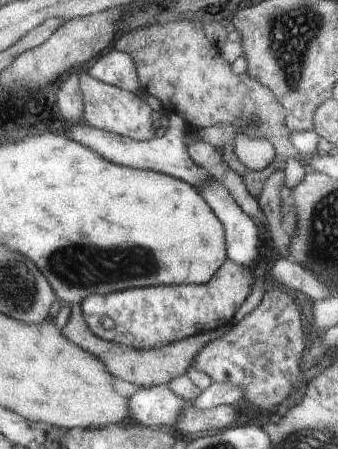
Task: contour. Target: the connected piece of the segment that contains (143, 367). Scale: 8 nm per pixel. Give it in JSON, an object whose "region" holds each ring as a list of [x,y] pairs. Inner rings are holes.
{"region":[[[79,304],[73,305],[68,321],[61,327],[62,335],[69,339],[74,345],[80,347],[84,351],[91,353],[104,363],[108,373],[113,377],[120,377],[130,383],[135,383],[142,388],[146,385],[159,386],[160,384],[168,385],[168,383],[175,377],[187,373],[191,367],[194,358],[200,353],[200,350],[209,341],[222,337],[228,329],[215,329],[206,333],[199,333],[195,336],[190,336],[184,340],[172,342],[157,348],[150,348],[147,350],[139,350],[138,348],[131,348],[116,342],[109,342],[100,339],[90,328],[81,312]]]}

